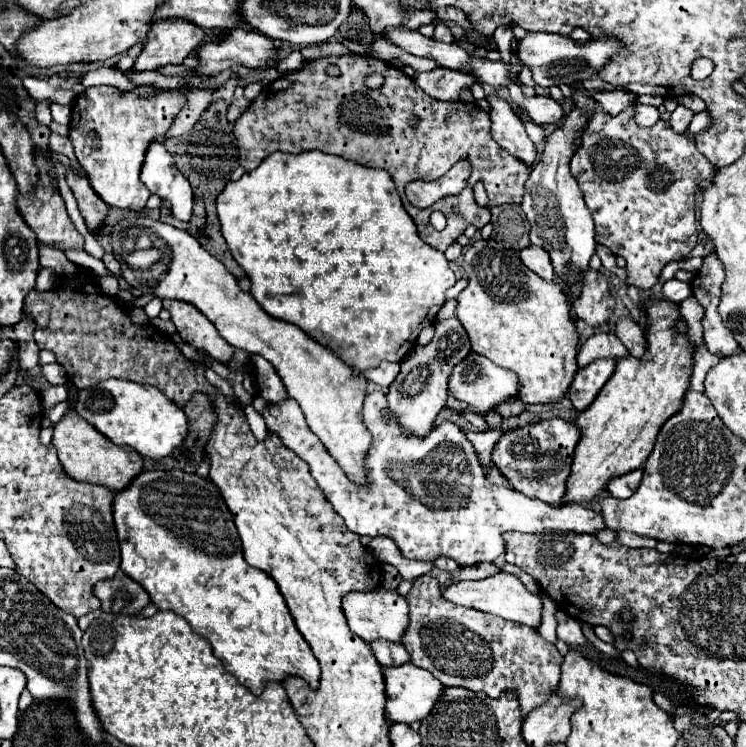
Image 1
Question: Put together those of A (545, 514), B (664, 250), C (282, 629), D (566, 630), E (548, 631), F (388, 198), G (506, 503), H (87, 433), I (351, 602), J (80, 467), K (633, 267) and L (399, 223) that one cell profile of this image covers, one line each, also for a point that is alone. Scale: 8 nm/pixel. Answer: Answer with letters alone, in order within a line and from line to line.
A G
B K
C
D
E
F L
H J
I

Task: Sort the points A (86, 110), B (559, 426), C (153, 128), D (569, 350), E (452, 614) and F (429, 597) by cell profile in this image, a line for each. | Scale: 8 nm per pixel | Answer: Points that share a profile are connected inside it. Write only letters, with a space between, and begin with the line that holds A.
A C
B
D
E F

